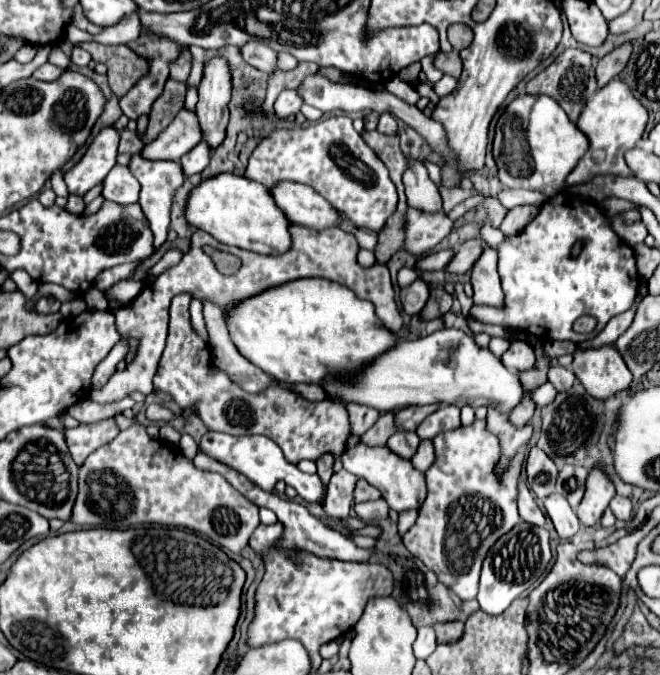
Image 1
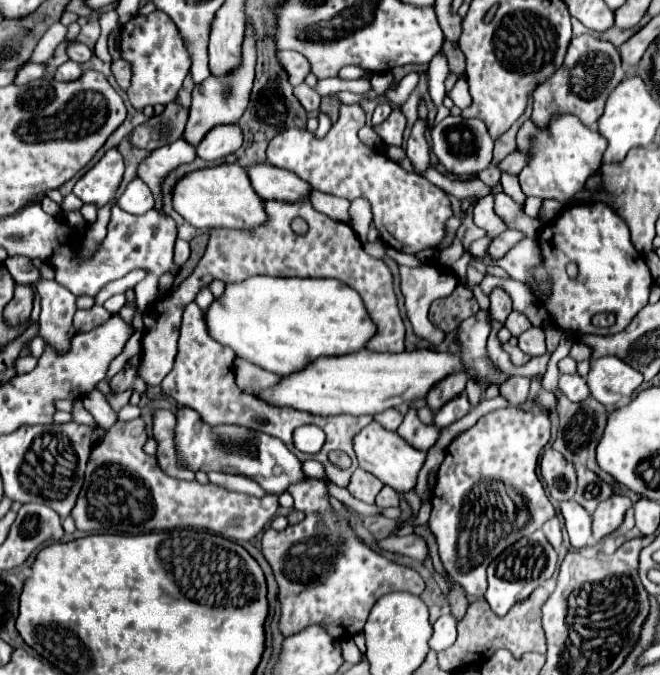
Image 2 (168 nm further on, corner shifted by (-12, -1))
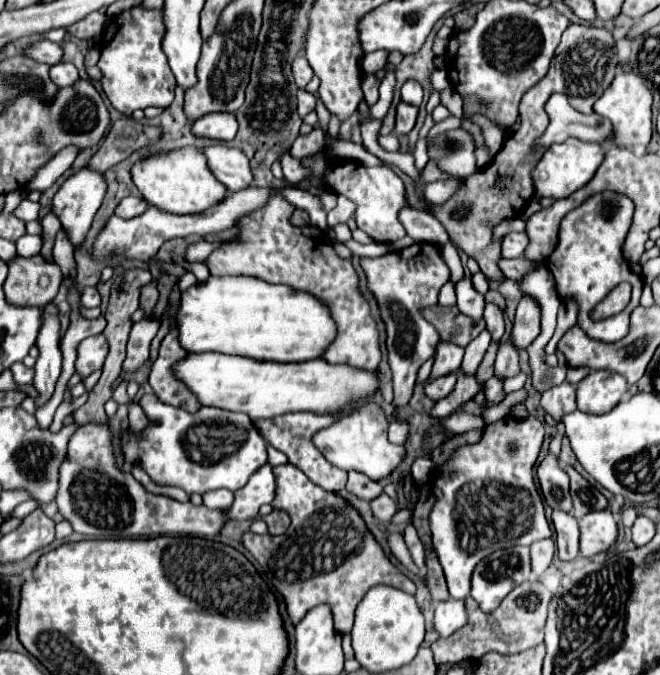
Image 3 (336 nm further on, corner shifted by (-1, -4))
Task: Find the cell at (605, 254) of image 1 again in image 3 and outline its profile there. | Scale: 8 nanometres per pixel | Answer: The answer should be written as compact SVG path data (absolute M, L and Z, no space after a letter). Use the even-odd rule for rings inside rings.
M601 192L593 198L585 200L583 206L569 212L559 226L559 242L555 250L545 260L545 266L555 276L557 282L557 294L561 300L573 300L579 308L577 324L589 338L601 340L601 342L617 342L621 340L629 330L629 314L633 308L639 306L639 296L643 290L643 280L637 276L629 262L621 254L623 240L629 232L633 218L633 202L629 198L619 196L615 192ZM621 282L629 282L633 286L631 302L627 304L627 310L623 310L617 316L611 316L607 320L593 322L589 318L589 312Z

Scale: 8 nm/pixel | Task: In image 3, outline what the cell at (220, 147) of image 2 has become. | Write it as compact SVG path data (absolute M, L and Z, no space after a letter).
M223 112L207 114L193 124L193 134L199 138L231 142L237 134L237 120L233 114L223 114Z

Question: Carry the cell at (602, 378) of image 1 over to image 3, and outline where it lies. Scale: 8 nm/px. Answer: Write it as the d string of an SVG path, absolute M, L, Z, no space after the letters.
M607 370L591 372L577 384L577 406L589 414L605 414L619 404L627 388L621 374Z

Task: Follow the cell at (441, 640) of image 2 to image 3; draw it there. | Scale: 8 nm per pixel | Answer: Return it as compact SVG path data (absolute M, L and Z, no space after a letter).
M447 600L439 602L435 610L433 630L439 634L439 638L449 638L455 630L465 626L465 604L463 600Z

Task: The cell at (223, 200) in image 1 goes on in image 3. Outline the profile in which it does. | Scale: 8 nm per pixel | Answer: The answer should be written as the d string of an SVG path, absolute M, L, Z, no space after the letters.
M181 148L181 150L149 156L145 160L139 160L133 166L131 174L143 198L169 214L179 214L179 216L201 214L213 208L215 204L221 204L229 194L225 184L217 182L215 174L209 170L205 154L197 148Z

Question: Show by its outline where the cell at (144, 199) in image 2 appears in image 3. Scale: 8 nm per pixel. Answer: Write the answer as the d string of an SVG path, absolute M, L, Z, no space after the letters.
M127 196L127 198L123 198L123 200L119 202L119 206L115 208L115 214L117 214L119 218L129 220L129 218L135 218L135 216L143 214L143 212L147 210L147 206L149 206L149 204L147 204L145 200L135 198L135 196Z

